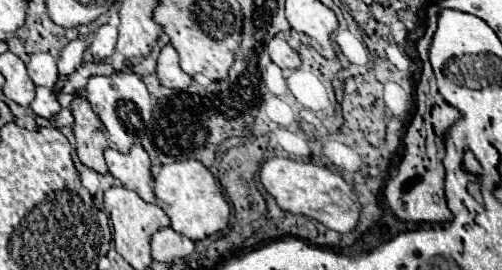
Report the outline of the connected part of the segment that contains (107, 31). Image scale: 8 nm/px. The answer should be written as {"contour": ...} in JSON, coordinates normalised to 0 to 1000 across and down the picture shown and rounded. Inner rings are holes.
{"contour":[[[205,89],[189,119],[193,141],[181,163],[181,200],[189,222],[209,222],[229,193],[229,141],[233,141],[233,96]]]}

